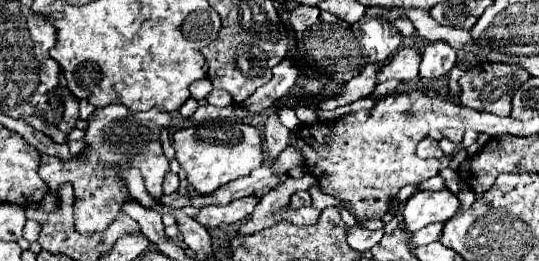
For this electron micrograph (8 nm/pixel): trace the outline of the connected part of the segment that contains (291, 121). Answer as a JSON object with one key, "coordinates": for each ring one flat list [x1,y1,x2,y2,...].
{"coordinates":[[282,107,278,112,278,115,283,125,285,125,289,129,297,129,297,127,300,127,302,125,300,120,297,118,294,110,291,108]]}

